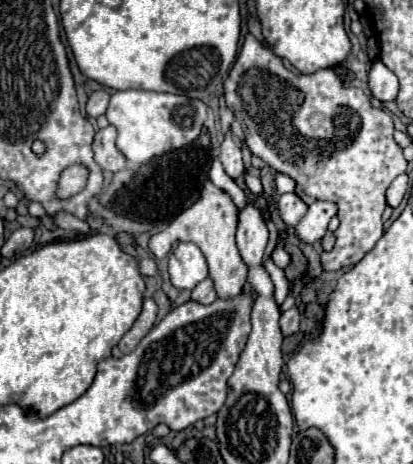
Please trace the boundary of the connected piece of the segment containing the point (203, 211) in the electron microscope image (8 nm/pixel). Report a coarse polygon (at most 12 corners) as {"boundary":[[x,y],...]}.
{"boundary":[[205,179],[201,197],[149,249],[195,243],[219,297],[243,291],[247,265],[235,245],[239,209]]}

